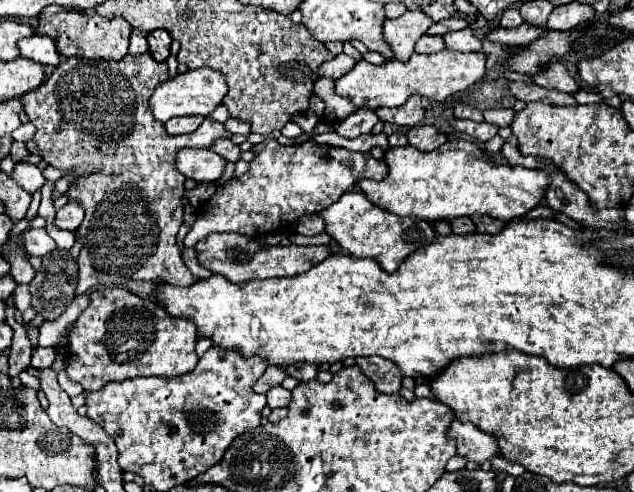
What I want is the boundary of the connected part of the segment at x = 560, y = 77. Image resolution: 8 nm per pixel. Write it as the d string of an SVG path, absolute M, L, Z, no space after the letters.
M551 60L547 64L545 72L539 72L531 78L537 86L543 86L543 88L553 88L553 90L559 90L559 92L569 92L569 94L575 94L579 90L577 82L569 76L567 68L559 60Z

